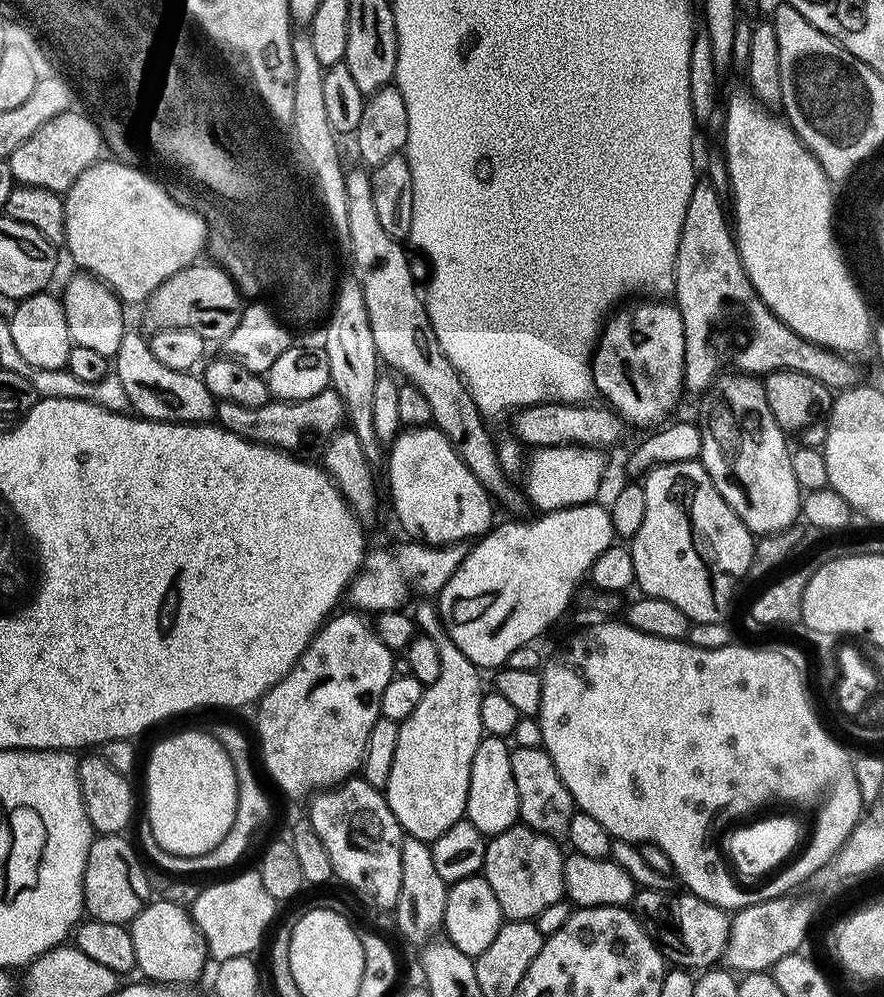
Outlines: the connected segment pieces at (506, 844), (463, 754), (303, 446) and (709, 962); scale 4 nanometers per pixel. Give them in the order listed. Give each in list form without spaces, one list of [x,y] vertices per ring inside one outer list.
[[[521,824],[488,840],[482,875],[498,898],[505,919],[532,920],[564,896],[564,852],[553,837]]]
[[[430,600],[421,601],[412,609],[412,617],[417,629],[438,647],[440,673],[433,684],[425,687],[414,714],[399,721],[396,749],[382,791],[405,833],[411,839],[431,842],[446,834],[454,822],[465,819],[468,811],[474,750],[478,750],[485,735],[480,707],[486,688],[480,685],[481,669],[448,636],[437,605]]]
[[[329,388],[300,403],[270,400],[266,406],[250,408],[222,400],[216,406],[215,423],[230,434],[238,434],[238,438],[279,448],[297,458],[311,459],[321,455],[327,439],[341,429],[345,418],[343,401],[337,391]]]
[[[640,890],[634,897],[634,911],[640,917],[640,922],[647,930],[649,938],[664,953],[665,961],[685,970],[708,970],[719,965],[724,959],[724,951],[728,945],[728,935],[732,925],[729,913],[691,894],[667,896],[666,893],[667,891],[664,890]]]

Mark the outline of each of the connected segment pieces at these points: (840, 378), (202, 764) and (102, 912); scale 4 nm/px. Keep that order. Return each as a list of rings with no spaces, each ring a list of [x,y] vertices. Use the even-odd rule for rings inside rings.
[[[698,182],[690,194],[675,273],[674,303],[682,314],[684,386],[689,393],[707,392],[713,381],[731,368],[751,374],[788,368],[818,378],[818,382],[837,393],[861,383],[860,372],[849,357],[794,334],[760,301],[736,249],[729,213],[725,205],[720,205],[720,196],[712,184]]]
[[[180,732],[153,746],[144,768],[144,788],[148,791],[148,828],[156,839],[155,847],[191,858],[206,854],[226,838],[236,817],[236,764],[228,756],[229,749],[222,747],[215,735],[204,732]]]
[[[100,834],[88,848],[88,861],[84,867],[84,906],[91,919],[127,925],[149,899],[136,852],[131,842],[124,838],[120,834]]]

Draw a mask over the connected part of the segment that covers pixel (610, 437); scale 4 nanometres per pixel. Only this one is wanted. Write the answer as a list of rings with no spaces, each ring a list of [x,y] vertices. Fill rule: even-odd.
[[[593,402],[583,404],[535,404],[529,408],[521,408],[515,413],[516,436],[524,444],[529,444],[529,449],[539,450],[541,448],[567,448],[569,446],[587,446],[597,450],[609,450],[624,436],[626,425],[617,412],[611,407],[599,408]]]

